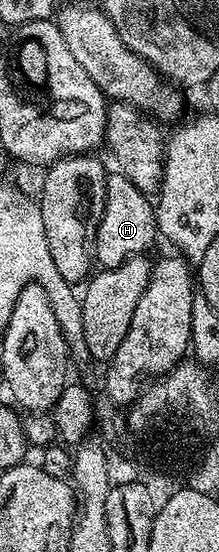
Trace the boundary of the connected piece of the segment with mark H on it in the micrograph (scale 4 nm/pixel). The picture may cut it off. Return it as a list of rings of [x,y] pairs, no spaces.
[[[119,174],[109,175],[106,179],[106,202],[102,222],[96,235],[95,263],[101,269],[117,268],[135,256],[143,256],[148,247],[158,240],[156,210],[153,201],[130,178]]]

